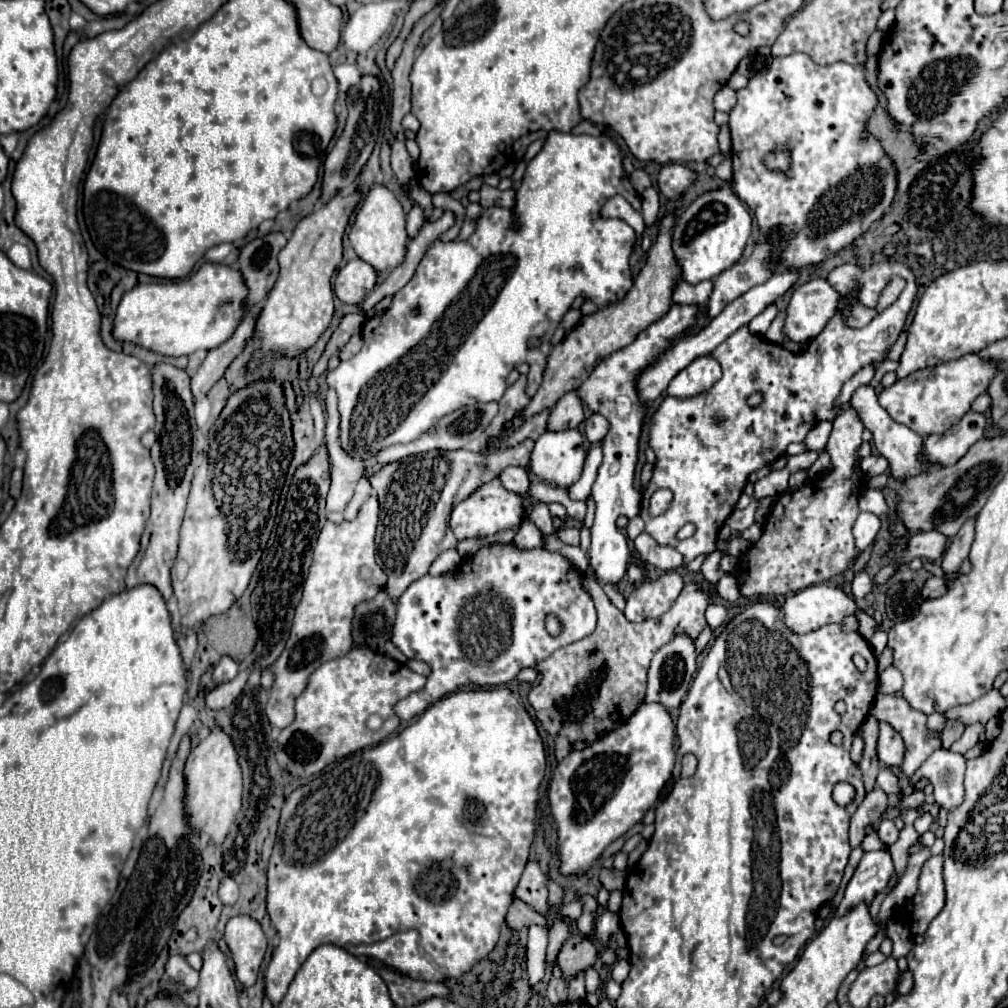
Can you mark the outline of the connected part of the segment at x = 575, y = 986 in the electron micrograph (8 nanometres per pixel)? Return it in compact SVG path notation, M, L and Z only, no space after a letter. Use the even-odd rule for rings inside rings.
M578 974L578 978L568 978L568 1002L578 1002L584 1000L584 974Z

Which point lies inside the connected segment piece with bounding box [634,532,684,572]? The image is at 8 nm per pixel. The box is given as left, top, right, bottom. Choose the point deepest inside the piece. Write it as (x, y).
(665, 558)

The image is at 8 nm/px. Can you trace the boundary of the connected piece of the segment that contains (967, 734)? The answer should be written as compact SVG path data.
M980 722L968 726L968 728L964 730L962 738L950 746L950 750L952 750L952 752L958 752L958 754L964 754L966 750L970 750L970 748L978 742L978 734L980 734L982 730L984 730L984 726L982 726Z

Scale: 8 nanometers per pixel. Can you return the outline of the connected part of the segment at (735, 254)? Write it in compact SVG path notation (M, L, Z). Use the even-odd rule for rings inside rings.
M726 186L698 196L678 218L672 232L672 252L680 264L682 278L688 284L712 280L726 268L734 266L748 244L752 216L738 196Z

